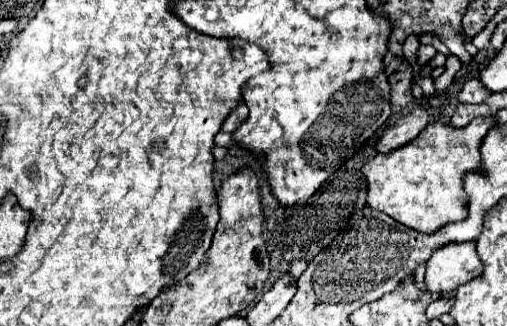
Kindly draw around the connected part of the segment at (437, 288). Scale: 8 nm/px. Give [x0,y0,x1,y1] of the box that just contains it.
[425,242,483,292]

